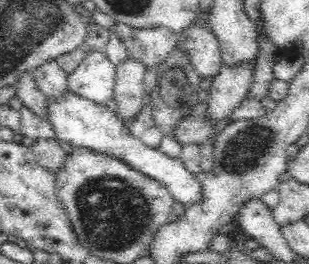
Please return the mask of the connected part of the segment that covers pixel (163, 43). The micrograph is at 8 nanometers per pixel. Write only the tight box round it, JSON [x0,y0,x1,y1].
[115,22,180,67]

